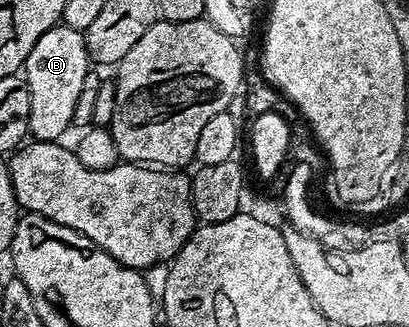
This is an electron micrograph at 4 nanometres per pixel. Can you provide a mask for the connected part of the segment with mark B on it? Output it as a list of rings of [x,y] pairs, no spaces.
[[[59,24],[48,32],[44,32],[44,36],[40,36],[40,40],[36,40],[32,52],[28,52],[24,67],[24,77],[32,100],[32,108],[28,108],[28,128],[31,139],[40,142],[57,142],[65,139],[66,129],[71,129],[74,121],[76,100],[80,97],[84,76],[91,68],[90,54],[86,51],[86,35],[83,31],[73,30]]]

